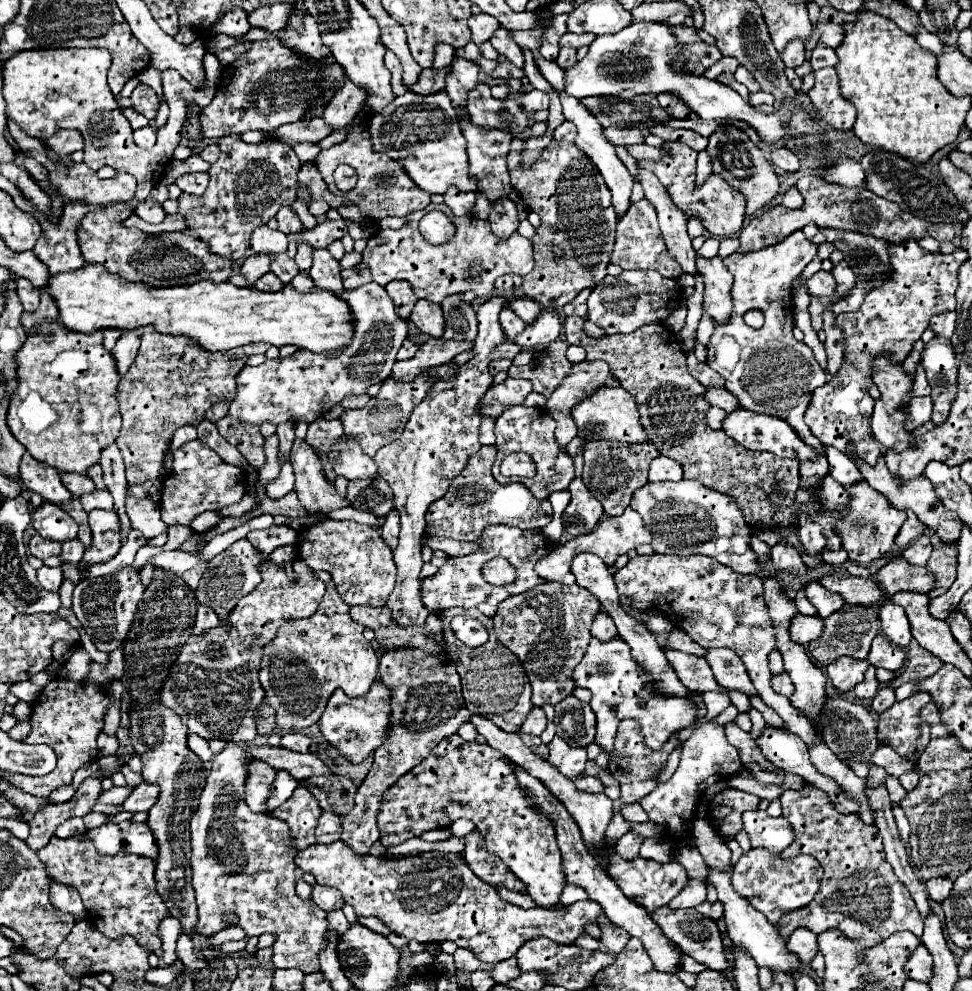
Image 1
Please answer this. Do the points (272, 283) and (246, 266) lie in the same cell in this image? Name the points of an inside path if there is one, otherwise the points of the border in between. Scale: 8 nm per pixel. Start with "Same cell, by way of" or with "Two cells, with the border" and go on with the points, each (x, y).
Two cells, with the border (254, 287), (255, 283), (257, 282), (257, 279), (265, 275), (267, 271), (271, 270)

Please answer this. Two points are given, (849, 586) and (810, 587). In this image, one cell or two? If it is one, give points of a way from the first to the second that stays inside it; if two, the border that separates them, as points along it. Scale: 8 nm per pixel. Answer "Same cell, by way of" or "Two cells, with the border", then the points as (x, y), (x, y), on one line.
Two cells, with the border (818, 581), (831, 593), (841, 595), (844, 604)

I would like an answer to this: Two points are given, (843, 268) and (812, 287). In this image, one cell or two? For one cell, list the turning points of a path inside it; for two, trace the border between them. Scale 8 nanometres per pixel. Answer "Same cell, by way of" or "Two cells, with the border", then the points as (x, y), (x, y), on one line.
Two cells, with the border (831, 272), (831, 275), (835, 278), (836, 281), (836, 291), (834, 296)

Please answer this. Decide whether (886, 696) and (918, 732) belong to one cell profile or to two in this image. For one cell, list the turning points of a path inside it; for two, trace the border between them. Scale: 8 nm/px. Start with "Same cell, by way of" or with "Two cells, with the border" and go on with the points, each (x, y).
Two cells, with the border (879, 714), (884, 713), (885, 711), (887, 711), (887, 709), (890, 709), (896, 703), (896, 701)

